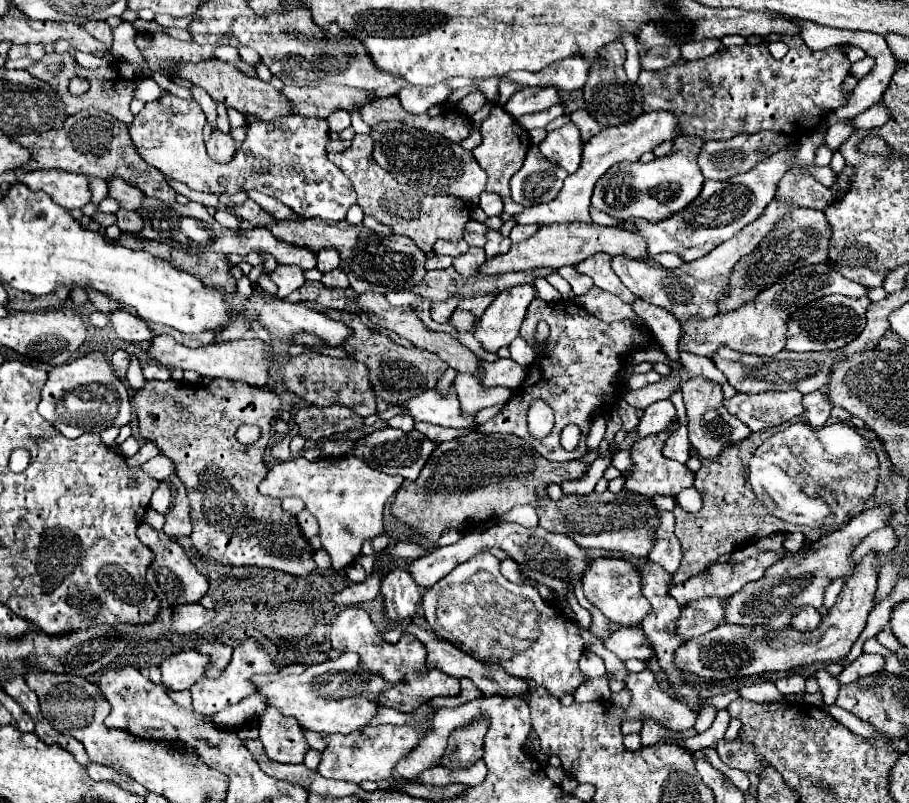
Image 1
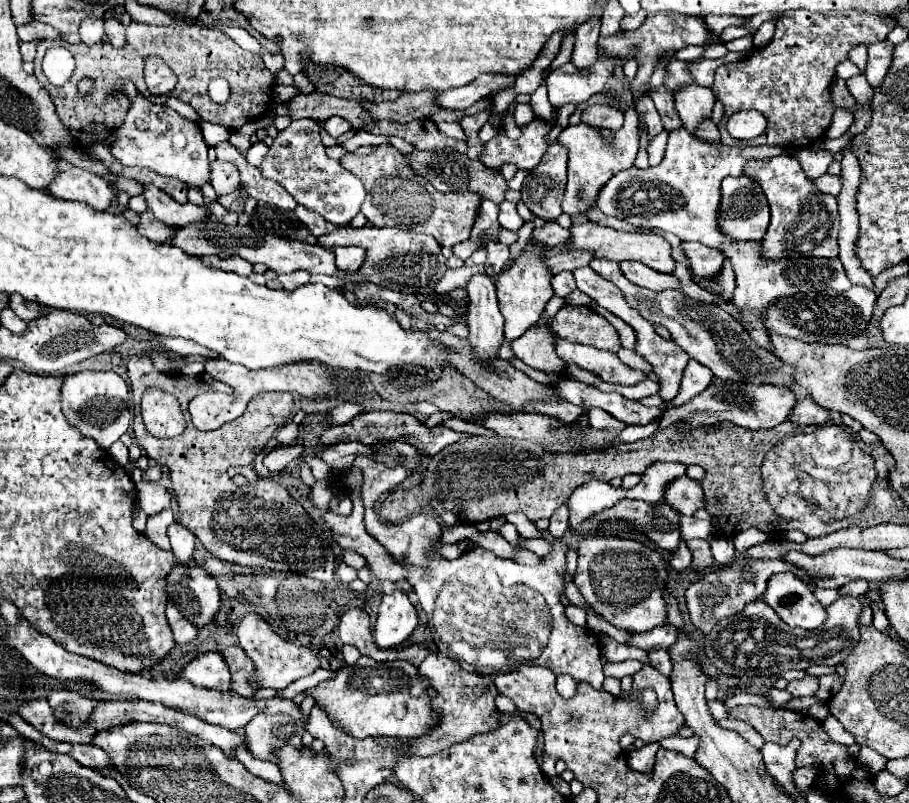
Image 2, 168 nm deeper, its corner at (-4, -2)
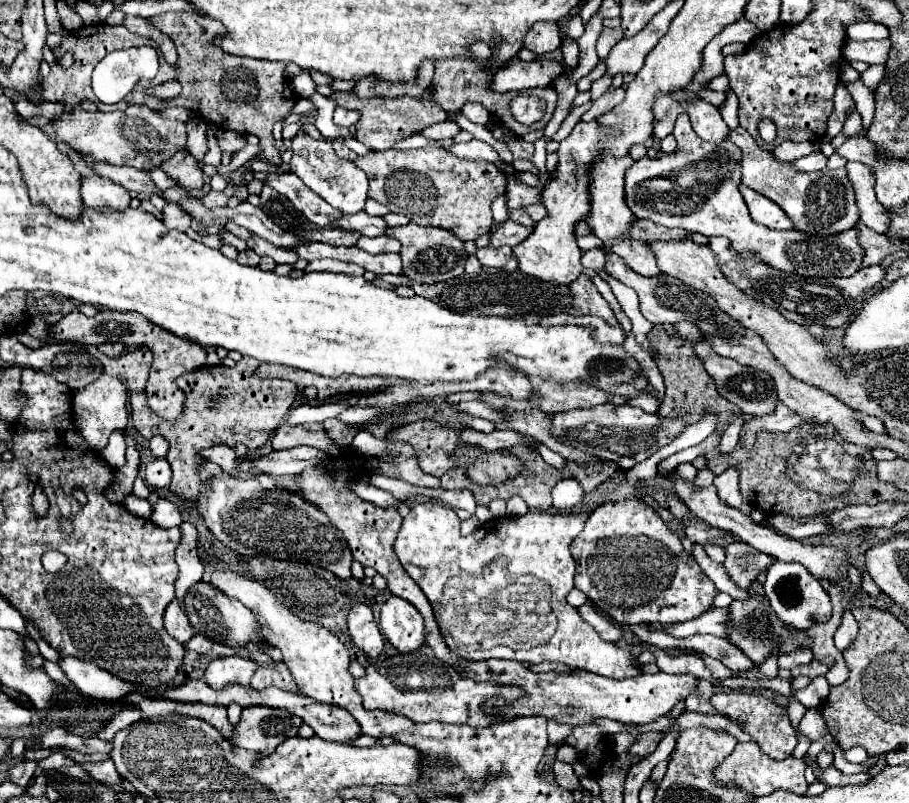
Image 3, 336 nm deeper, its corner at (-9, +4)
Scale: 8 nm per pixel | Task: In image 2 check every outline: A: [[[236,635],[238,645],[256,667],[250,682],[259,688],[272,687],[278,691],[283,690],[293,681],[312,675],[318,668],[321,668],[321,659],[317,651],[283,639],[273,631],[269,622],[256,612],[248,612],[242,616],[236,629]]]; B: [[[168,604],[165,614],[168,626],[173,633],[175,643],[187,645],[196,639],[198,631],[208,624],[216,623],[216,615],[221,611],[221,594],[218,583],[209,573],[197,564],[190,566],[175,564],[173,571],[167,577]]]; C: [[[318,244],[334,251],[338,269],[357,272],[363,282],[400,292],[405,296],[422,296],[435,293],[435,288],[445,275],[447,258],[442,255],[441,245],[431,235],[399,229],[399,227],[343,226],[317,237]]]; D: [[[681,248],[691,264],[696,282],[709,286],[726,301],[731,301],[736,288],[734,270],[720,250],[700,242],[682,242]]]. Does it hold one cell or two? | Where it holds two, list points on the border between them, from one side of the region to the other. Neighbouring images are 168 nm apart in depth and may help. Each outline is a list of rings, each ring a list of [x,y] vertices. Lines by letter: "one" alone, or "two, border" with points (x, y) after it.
A: one
B: two, border (168, 604), (171, 604), (199, 630)
C: two, border (331, 248), (337, 245), (362, 247), (364, 259), (357, 272)
D: two, border (725, 260), (714, 279), (696, 278)

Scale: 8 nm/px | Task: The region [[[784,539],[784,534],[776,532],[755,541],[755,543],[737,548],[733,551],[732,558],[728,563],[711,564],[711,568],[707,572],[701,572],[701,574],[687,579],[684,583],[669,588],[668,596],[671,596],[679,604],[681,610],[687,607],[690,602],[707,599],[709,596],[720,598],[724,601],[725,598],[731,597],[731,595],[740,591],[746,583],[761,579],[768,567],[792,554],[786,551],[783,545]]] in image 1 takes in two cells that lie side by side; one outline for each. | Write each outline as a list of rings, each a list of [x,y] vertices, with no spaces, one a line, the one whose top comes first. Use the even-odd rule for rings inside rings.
[[[776,532],[755,541],[755,543],[746,545],[745,547],[737,548],[732,553],[730,564],[739,564],[741,560],[749,559],[752,556],[758,556],[761,553],[771,552],[776,555],[785,555],[786,549],[783,545],[785,535]]]
[[[766,552],[758,556],[752,556],[749,559],[741,560],[739,564],[730,564],[730,562],[713,563],[707,572],[701,572],[701,574],[687,579],[684,583],[669,588],[668,596],[671,596],[679,604],[681,610],[687,607],[690,602],[707,599],[709,596],[720,598],[724,601],[725,598],[731,597],[731,595],[740,591],[746,583],[761,579],[765,571],[768,570],[768,567],[779,562],[782,558],[787,558],[790,554],[792,553],[785,552],[785,555],[779,556],[771,552]]]

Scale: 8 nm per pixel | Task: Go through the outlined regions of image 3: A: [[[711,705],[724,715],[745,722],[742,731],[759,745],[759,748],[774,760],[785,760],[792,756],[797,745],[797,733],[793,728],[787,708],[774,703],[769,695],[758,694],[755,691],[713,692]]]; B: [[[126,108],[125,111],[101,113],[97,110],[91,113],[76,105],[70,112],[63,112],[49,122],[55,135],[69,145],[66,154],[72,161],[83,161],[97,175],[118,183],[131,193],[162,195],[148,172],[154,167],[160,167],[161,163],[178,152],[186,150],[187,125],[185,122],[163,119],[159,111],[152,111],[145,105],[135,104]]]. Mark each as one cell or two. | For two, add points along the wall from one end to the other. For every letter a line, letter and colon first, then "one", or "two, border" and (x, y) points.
A: one
B: two, border (70, 148), (87, 153), (95, 159), (148, 171)

